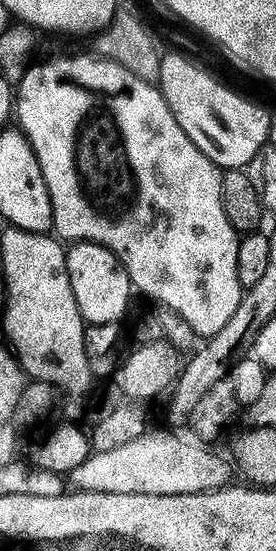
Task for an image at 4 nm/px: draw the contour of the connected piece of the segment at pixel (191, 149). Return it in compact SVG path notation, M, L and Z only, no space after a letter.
M57 55L38 71L26 71L16 84L16 115L45 178L53 210L52 230L62 240L98 243L108 249L136 290L174 311L195 334L210 337L219 333L243 292L235 269L239 235L223 213L222 172L183 133L160 90L130 75L111 57Z

